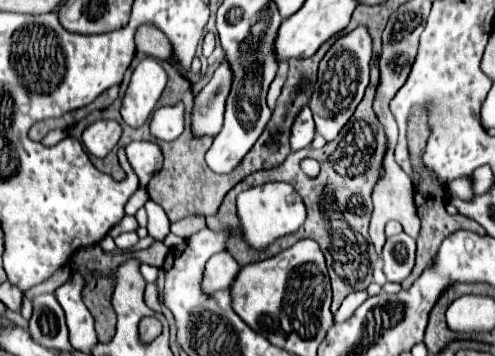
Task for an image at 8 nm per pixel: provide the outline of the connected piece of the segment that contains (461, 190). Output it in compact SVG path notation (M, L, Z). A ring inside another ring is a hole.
M466 176L466 178L456 178L456 180L450 182L448 187L453 192L456 192L458 197L464 198L464 200L474 198L474 194L472 194L472 190L470 190L470 176Z

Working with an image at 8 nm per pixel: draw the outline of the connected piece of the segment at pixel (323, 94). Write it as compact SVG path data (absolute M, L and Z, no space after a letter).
M358 26L356 30L338 38L322 58L318 70L318 82L308 106L314 114L316 132L324 136L326 142L332 142L338 136L338 132L344 128L344 124L354 114L358 102L362 100L364 90L368 86L370 58L372 58L372 38L364 26Z

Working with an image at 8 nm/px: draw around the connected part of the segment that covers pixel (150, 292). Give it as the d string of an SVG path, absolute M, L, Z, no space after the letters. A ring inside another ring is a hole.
M148 284L146 286L146 304L154 310L154 312L162 312L160 310L160 300L158 300L158 286L156 284Z

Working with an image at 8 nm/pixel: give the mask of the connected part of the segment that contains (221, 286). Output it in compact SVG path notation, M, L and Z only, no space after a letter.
M218 252L214 254L204 270L202 278L202 292L204 294L214 294L218 290L226 290L230 282L234 282L236 274L240 270L240 264L228 254L228 252Z

